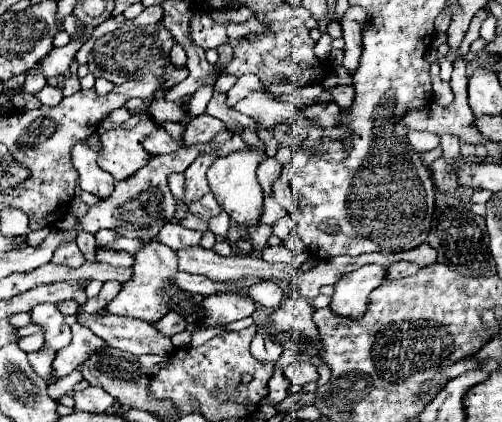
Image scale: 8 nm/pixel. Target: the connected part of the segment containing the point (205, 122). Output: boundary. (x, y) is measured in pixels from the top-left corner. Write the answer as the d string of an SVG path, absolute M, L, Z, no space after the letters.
M203 114L191 122L185 124L185 136L183 136L183 146L191 146L191 144L201 144L201 142L211 142L211 138L215 134L219 134L219 130L223 130L223 122Z

